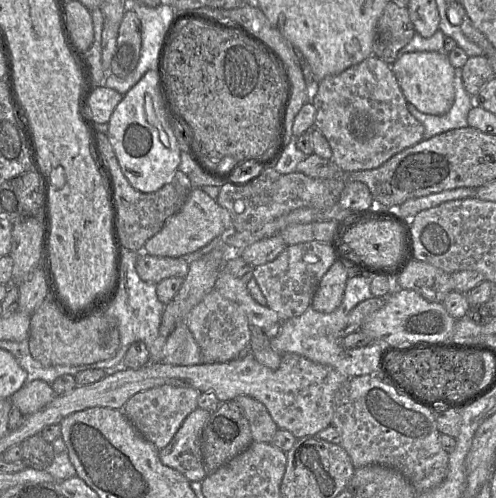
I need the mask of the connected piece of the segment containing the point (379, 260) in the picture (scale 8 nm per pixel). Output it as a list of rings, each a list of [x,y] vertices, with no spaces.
[[[371,220],[350,228],[344,240],[365,263],[378,269],[392,269],[408,256],[407,232],[391,221]]]

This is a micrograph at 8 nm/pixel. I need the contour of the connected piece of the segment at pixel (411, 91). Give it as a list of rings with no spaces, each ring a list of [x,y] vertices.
[[[405,53],[390,66],[405,99],[420,112],[439,116],[446,114],[450,110],[455,98],[455,68],[451,65],[447,53]]]

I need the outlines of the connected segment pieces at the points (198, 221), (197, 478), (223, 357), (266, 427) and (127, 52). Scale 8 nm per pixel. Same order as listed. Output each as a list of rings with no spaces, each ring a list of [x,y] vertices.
[[[192,188],[181,209],[145,243],[144,252],[152,256],[178,258],[195,252],[215,238],[224,237],[233,231],[235,230],[229,212],[200,188]]]
[[[196,408],[185,418],[170,443],[159,450],[162,464],[182,473],[189,482],[201,482],[206,477],[202,433],[210,416],[210,411]]]
[[[215,289],[190,311],[185,324],[200,348],[203,364],[226,363],[249,350],[250,324],[244,311]]]
[[[241,395],[234,399],[243,409],[254,442],[270,443],[278,427],[266,407],[258,400]]]
[[[126,11],[120,24],[111,74],[125,78],[137,67],[141,52],[141,23],[133,11]]]

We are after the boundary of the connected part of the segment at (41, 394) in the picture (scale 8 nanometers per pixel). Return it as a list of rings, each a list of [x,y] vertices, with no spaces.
[[[43,380],[26,382],[9,399],[24,416],[29,416],[48,405],[55,393],[51,386]]]

